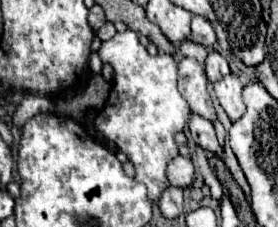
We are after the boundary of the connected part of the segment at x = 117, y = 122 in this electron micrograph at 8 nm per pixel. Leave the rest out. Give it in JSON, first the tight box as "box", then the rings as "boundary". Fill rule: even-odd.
{"box":[96,30,190,202],"boundary":[[[124,30],[118,32],[112,40],[102,42],[100,48],[100,58],[104,64],[110,64],[116,72],[114,78],[114,86],[110,92],[110,100],[104,106],[104,110],[100,112],[100,116],[96,118],[96,126],[98,130],[112,140],[134,164],[136,168],[136,180],[140,180],[142,184],[146,184],[148,188],[148,198],[152,202],[158,202],[162,190],[168,186],[168,178],[166,178],[166,162],[178,154],[178,146],[174,142],[174,134],[182,132],[188,118],[190,118],[190,108],[188,102],[182,98],[182,94],[178,92],[178,64],[172,56],[168,54],[160,54],[160,56],[150,56],[146,52],[146,48],[140,44],[138,34],[134,30]]]}

